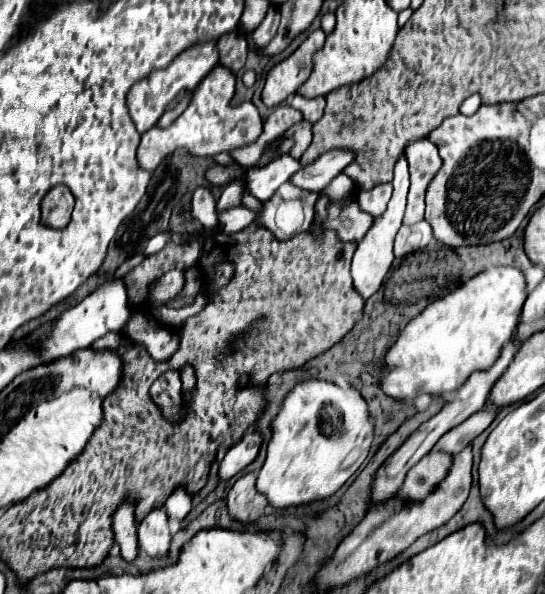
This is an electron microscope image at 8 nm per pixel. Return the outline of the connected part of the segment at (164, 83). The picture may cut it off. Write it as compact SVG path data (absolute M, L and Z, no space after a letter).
M203 42L197 46L189 46L189 50L185 54L179 54L165 70L155 70L153 74L145 76L141 82L135 82L127 94L127 108L129 114L137 126L137 132L143 134L147 132L151 126L157 124L157 120L161 118L161 114L165 112L167 104L183 90L189 88L193 90L201 78L219 62L217 56L217 42Z

